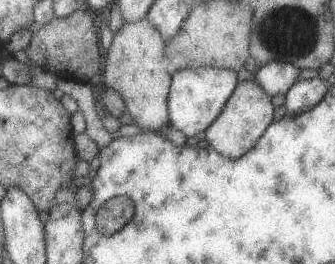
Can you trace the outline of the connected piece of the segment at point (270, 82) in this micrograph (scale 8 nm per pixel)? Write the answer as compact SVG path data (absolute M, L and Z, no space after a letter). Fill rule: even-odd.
M275 59L272 63L261 66L255 79L258 85L273 98L280 93L285 94L298 81L300 72L301 70L294 67L292 63Z

